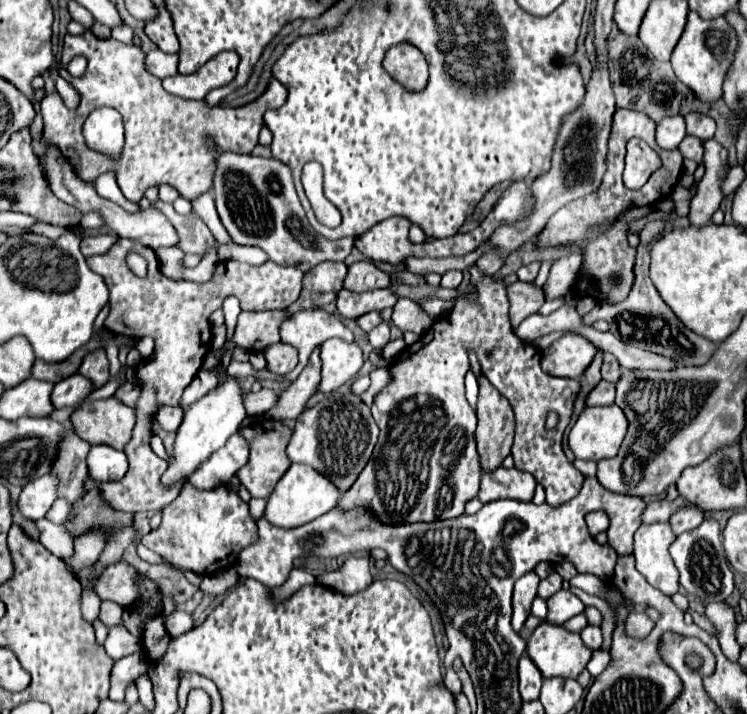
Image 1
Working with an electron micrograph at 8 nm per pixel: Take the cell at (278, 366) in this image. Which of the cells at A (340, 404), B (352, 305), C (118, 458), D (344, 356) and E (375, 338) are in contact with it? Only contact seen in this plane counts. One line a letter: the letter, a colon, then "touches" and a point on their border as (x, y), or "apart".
A: apart
B: apart
C: apart
D: apart
E: apart

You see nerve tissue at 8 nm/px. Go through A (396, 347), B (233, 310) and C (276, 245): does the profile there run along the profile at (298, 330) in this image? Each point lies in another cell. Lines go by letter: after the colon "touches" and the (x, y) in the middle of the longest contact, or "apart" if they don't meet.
A: apart
B: apart
C: apart

